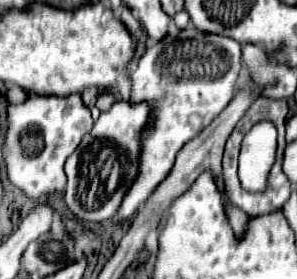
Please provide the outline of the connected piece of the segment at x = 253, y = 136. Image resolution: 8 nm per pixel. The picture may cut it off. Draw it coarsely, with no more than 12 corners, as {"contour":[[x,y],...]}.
{"contour":[[261,122],[241,144],[245,190],[263,192],[277,152],[277,130]]}

